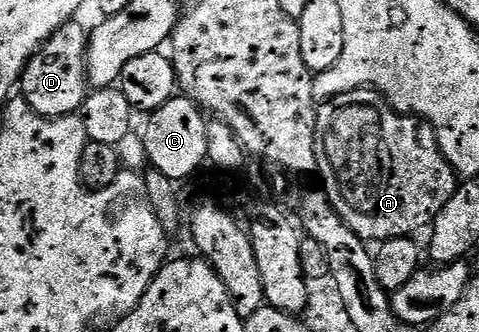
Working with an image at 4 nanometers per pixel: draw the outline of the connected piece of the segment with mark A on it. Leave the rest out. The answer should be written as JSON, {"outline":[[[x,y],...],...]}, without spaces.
{"outline":[[[366,88],[363,90],[352,90],[346,94],[339,94],[336,98],[324,103],[317,112],[317,127],[315,128],[315,156],[317,157],[316,173],[321,174],[321,182],[323,193],[328,198],[329,203],[333,205],[333,211],[342,218],[347,228],[355,234],[355,236],[364,239],[366,243],[382,242],[388,244],[394,239],[408,239],[410,236],[417,236],[421,229],[432,227],[436,217],[439,216],[440,210],[444,208],[454,193],[456,193],[459,185],[459,175],[449,163],[441,148],[437,134],[428,122],[418,121],[413,116],[402,116],[389,105],[385,95],[380,94],[378,90]]]}

